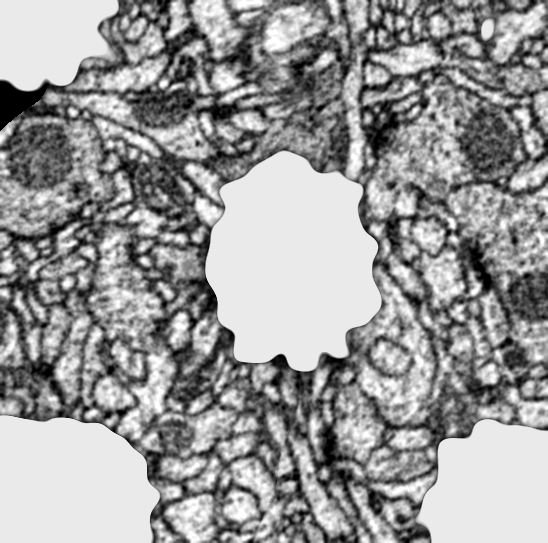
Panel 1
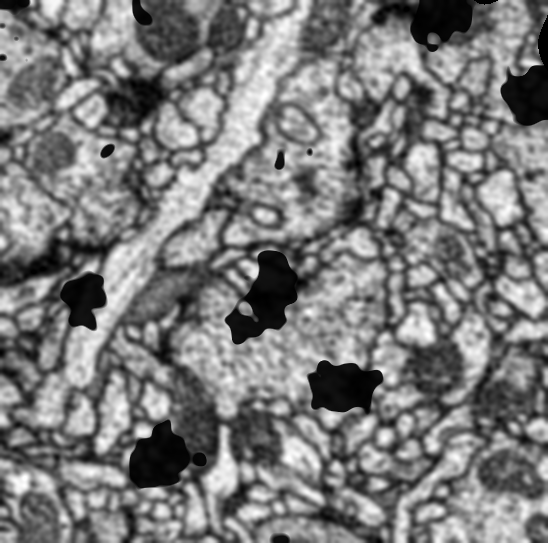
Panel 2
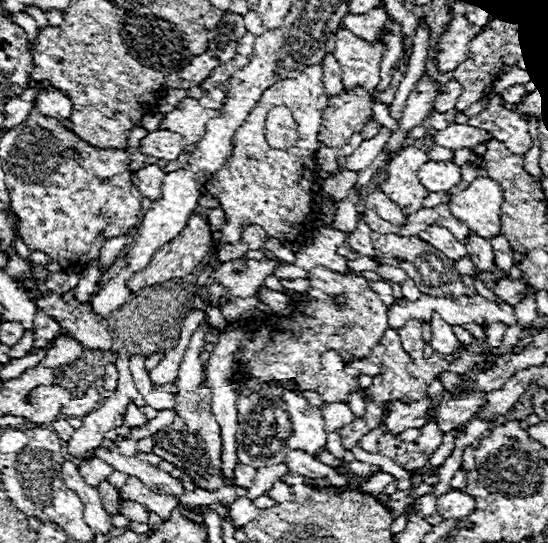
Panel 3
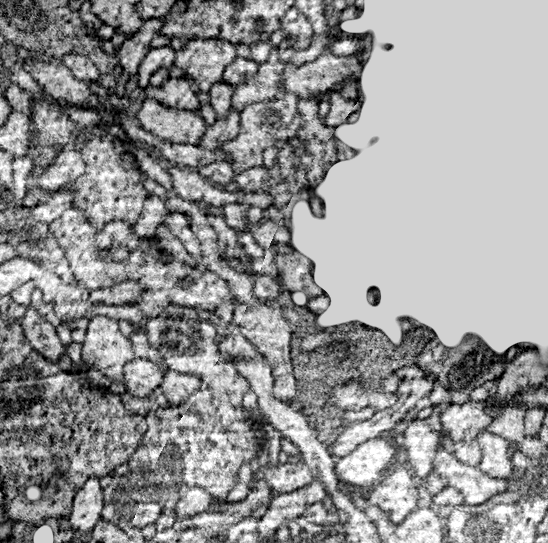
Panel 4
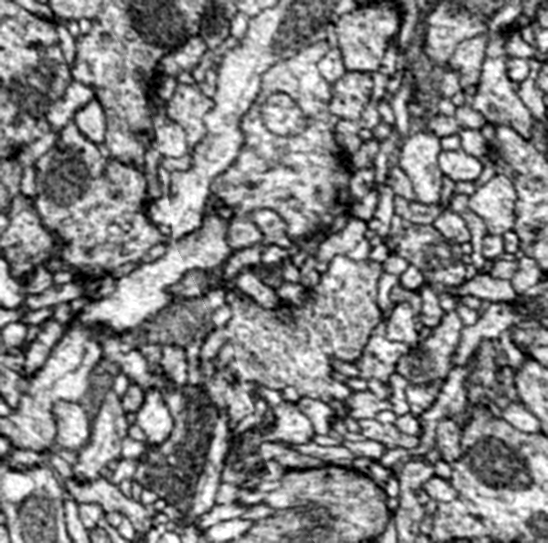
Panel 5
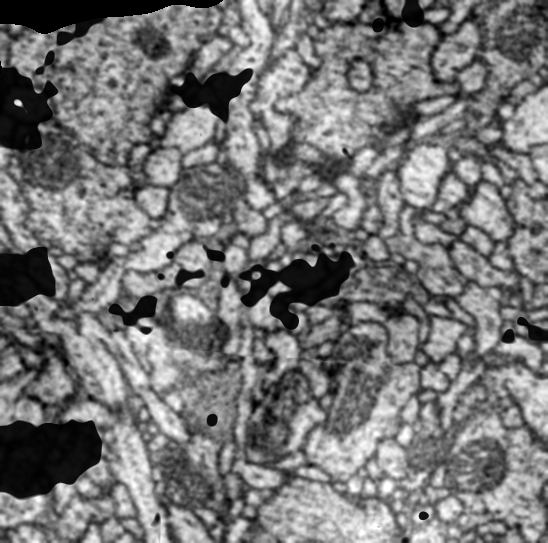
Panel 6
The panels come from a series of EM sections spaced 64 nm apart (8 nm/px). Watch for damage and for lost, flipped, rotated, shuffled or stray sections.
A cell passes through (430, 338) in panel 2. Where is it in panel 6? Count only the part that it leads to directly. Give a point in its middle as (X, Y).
(404, 331)

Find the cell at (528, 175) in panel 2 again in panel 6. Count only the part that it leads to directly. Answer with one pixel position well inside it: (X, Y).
(543, 252)

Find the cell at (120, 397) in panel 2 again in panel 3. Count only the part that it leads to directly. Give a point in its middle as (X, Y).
(107, 418)

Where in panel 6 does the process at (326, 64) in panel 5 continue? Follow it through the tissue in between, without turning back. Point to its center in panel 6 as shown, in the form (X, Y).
(305, 45)

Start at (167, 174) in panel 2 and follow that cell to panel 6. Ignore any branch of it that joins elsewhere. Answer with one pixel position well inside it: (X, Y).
(153, 199)

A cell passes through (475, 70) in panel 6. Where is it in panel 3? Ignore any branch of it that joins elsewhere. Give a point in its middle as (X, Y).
(451, 93)

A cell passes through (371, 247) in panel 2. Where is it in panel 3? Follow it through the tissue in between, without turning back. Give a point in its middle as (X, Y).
(324, 255)

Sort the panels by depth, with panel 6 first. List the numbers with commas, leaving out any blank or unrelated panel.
6, 4, 1, 3, 5, 2

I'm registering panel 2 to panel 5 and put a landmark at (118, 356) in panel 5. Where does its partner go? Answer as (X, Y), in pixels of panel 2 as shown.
(113, 342)

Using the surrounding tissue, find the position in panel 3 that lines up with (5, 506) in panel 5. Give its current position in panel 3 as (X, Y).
(1, 456)

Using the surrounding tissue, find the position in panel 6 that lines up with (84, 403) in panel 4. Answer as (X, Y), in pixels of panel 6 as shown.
(137, 103)

